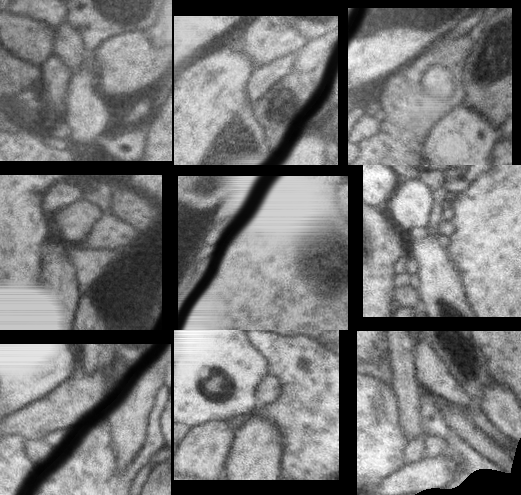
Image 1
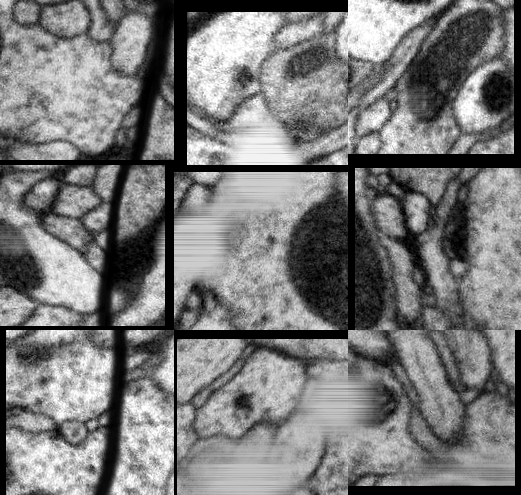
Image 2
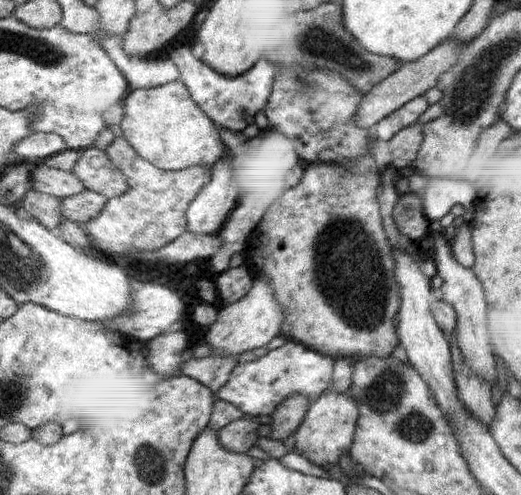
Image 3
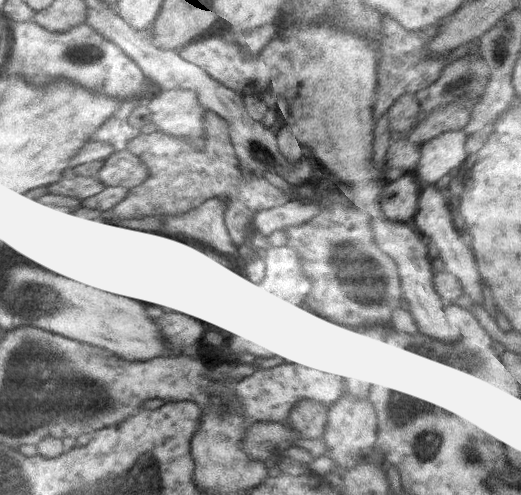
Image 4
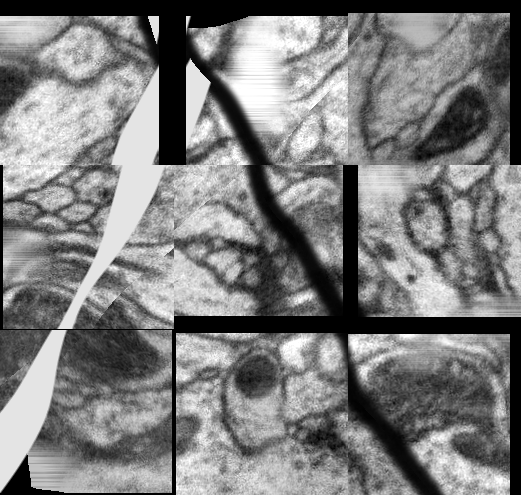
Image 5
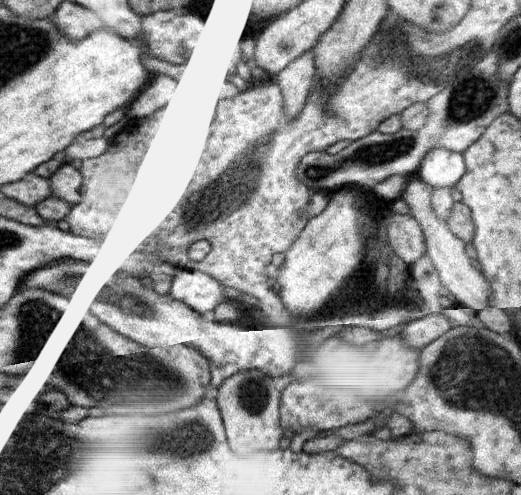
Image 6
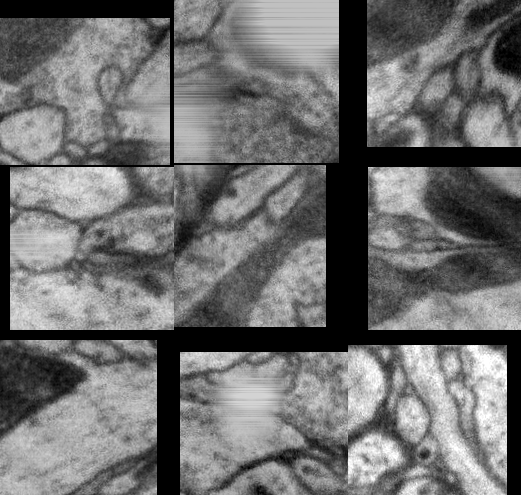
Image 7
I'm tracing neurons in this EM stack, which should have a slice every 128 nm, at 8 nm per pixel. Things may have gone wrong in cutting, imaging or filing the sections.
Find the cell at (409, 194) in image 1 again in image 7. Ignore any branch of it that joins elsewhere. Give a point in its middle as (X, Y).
(486, 125)

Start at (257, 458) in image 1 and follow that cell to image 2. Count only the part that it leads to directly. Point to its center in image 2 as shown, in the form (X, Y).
(301, 444)

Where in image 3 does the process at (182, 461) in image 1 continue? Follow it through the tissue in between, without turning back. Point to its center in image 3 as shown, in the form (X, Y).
(288, 417)

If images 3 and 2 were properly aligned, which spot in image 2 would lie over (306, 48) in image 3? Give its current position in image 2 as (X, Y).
(314, 66)

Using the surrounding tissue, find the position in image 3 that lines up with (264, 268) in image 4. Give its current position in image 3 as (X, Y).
(255, 287)

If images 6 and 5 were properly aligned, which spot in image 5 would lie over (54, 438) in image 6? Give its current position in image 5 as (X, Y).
(62, 422)

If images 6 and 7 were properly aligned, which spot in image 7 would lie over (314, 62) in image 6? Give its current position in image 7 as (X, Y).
(288, 207)

